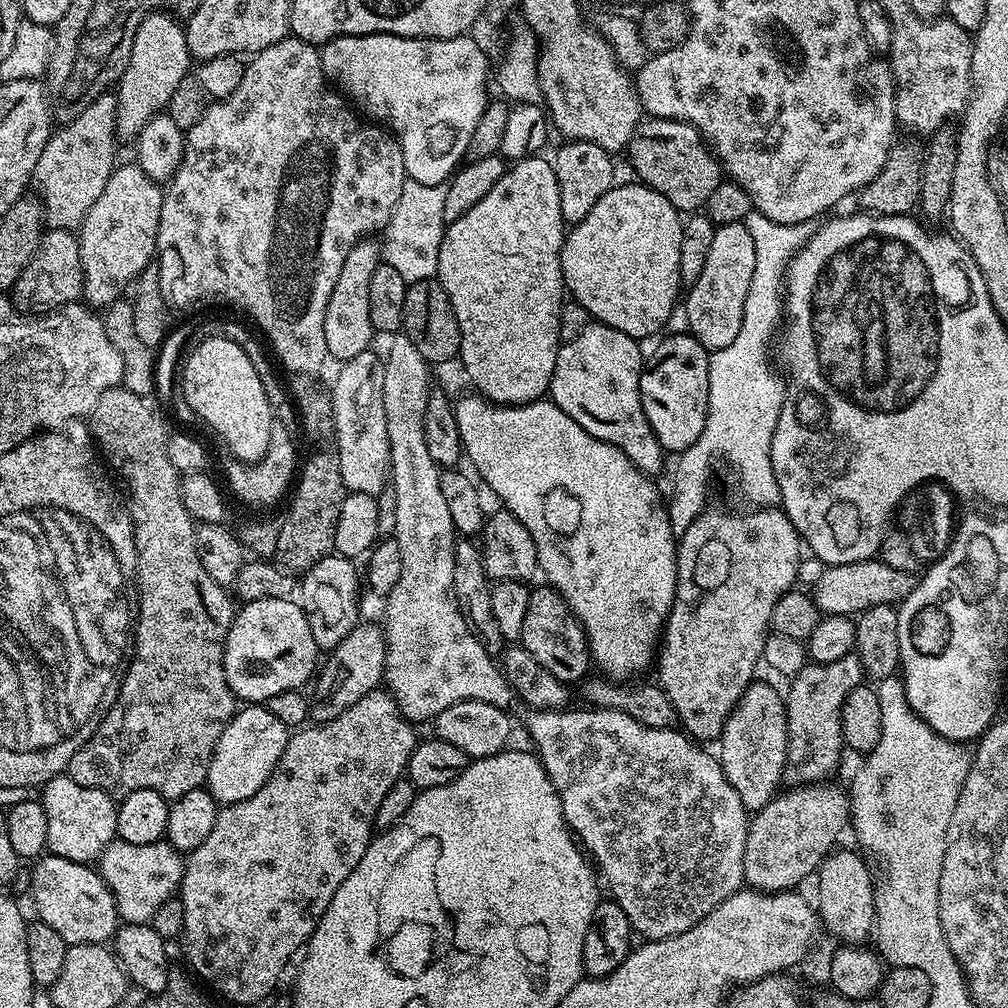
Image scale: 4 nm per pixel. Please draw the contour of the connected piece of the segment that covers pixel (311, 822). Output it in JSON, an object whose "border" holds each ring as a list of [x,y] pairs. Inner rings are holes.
{"border":[[[377,690],[366,694],[358,698],[354,706],[338,713],[333,720],[326,720],[312,726],[316,728],[308,727],[301,727],[289,735],[286,750],[282,750],[282,758],[278,758],[278,766],[274,766],[270,778],[261,786],[258,794],[237,804],[223,805],[216,813],[214,830],[210,830],[206,842],[202,842],[202,846],[198,846],[186,856],[184,877],[178,893],[184,919],[182,933],[184,956],[188,959],[189,966],[217,992],[215,995],[225,996],[232,1004],[249,1006],[252,1003],[265,1001],[273,995],[276,983],[280,980],[280,971],[287,966],[288,959],[296,951],[297,955],[307,945],[322,914],[330,906],[334,894],[338,894],[338,886],[342,886],[342,882],[350,878],[354,866],[362,862],[362,854],[366,854],[368,844],[374,835],[378,806],[382,803],[382,798],[386,798],[386,790],[390,790],[390,786],[394,786],[405,775],[410,754],[416,749],[418,743],[418,735],[416,736],[415,730],[412,729],[415,728],[413,721],[407,720],[400,714],[396,699],[388,690]]]}

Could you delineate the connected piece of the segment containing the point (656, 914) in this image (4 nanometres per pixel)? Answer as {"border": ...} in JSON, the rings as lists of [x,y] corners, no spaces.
{"border":[[[609,708],[584,710],[588,712],[572,711],[532,710],[529,711],[528,716],[528,732],[532,735],[533,742],[536,743],[535,755],[552,780],[554,790],[562,802],[564,821],[578,837],[579,843],[590,853],[591,859],[595,861],[598,868],[598,863],[600,863],[599,871],[602,873],[603,883],[605,880],[609,890],[612,891],[609,892],[611,899],[615,900],[618,906],[622,906],[622,910],[626,910],[626,918],[639,935],[641,932],[648,940],[661,940],[690,930],[690,926],[702,922],[702,918],[706,918],[706,914],[710,914],[710,910],[714,910],[714,906],[726,902],[726,898],[730,898],[735,892],[739,892],[745,887],[744,851],[746,850],[750,813],[747,808],[742,806],[742,798],[738,798],[738,790],[734,790],[734,786],[730,786],[719,759],[713,753],[711,756],[710,753],[703,752],[700,749],[703,747],[689,739],[683,731],[671,728],[647,728],[642,726],[642,722],[634,722],[634,718]]]}

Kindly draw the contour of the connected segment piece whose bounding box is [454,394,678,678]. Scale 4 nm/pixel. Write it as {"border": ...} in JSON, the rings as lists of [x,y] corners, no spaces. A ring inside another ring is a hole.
{"border":[[[471,395],[462,397],[454,404],[458,434],[463,444],[463,455],[472,463],[471,471],[481,481],[484,479],[492,487],[493,494],[504,503],[501,505],[506,511],[514,514],[514,518],[518,518],[518,522],[522,522],[522,526],[526,526],[526,530],[530,530],[530,538],[534,538],[536,547],[536,563],[539,571],[542,576],[544,572],[545,578],[548,579],[545,581],[555,588],[558,594],[562,594],[562,598],[570,606],[570,610],[580,619],[580,624],[588,635],[590,656],[595,667],[597,664],[600,667],[597,669],[609,678],[632,678],[635,677],[632,676],[635,672],[644,672],[647,668],[649,671],[653,667],[664,623],[668,620],[672,603],[676,597],[678,540],[670,526],[665,501],[663,499],[660,501],[660,492],[656,489],[657,481],[653,477],[647,476],[642,470],[638,470],[638,466],[634,466],[634,462],[630,462],[630,458],[626,458],[626,454],[622,454],[622,450],[618,450],[618,446],[610,446],[606,442],[594,438],[586,430],[582,430],[582,426],[578,426],[578,422],[574,422],[574,418],[567,416],[557,404],[552,403],[551,399],[541,398],[530,404],[490,406],[489,401],[485,400],[483,396]]]}

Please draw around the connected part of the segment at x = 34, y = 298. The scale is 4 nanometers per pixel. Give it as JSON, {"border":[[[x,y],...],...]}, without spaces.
{"border":[[[48,228],[40,239],[34,258],[22,270],[10,293],[17,309],[25,314],[47,314],[77,303],[84,295],[84,271],[80,257],[80,238],[70,228]]]}

